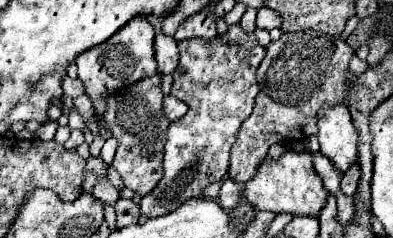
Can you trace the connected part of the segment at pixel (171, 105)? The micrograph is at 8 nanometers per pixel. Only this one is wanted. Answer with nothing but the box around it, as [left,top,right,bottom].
[164,96,188,120]

